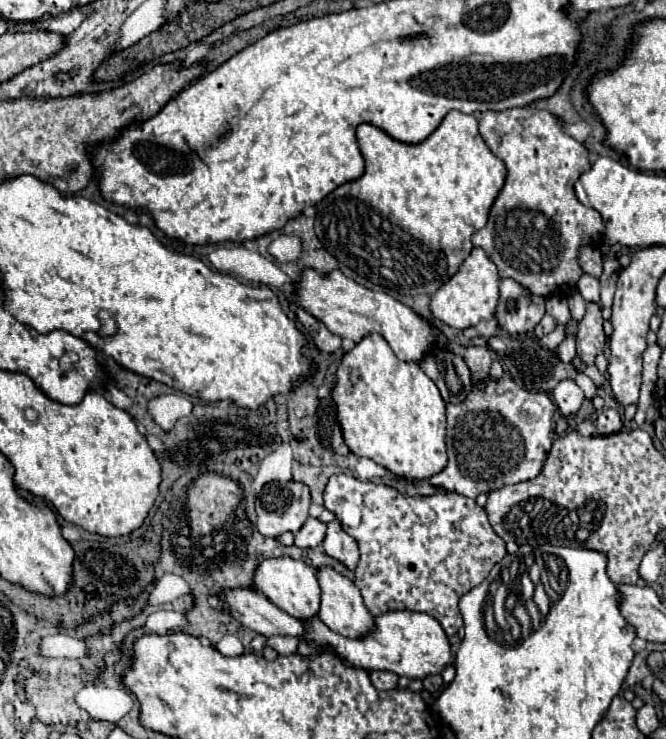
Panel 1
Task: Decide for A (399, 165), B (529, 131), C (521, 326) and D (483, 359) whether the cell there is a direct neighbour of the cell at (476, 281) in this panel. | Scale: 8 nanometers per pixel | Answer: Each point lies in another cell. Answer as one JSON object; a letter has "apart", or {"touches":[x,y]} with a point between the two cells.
{"A":{"touches":[455,272]},"B":{"touches":[490,259]},"C":{"touches":[498,298]},"D":"apart"}

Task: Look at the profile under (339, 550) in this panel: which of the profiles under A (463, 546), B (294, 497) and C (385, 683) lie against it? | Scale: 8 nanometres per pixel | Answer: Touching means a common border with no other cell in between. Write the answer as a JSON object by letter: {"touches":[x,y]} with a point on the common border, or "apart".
{"A":{"touches":[353,538]},"B":"apart","C":"apart"}

